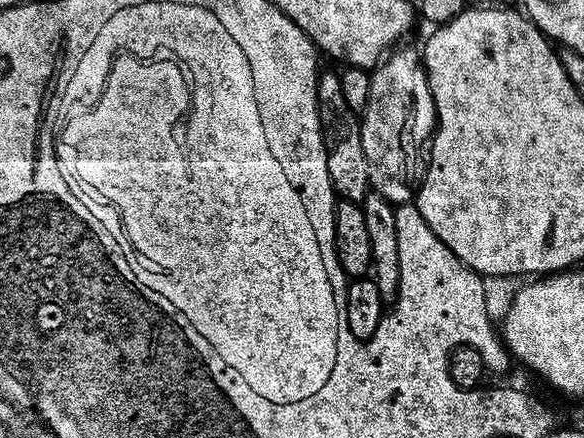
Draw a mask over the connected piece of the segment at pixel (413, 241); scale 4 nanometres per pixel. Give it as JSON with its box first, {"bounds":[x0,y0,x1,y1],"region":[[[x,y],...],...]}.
{"bounds":[391,204,493,353],"region":[[[406,204],[398,206],[395,209],[395,229],[397,242],[399,243],[399,288],[397,289],[396,298],[392,299],[391,306],[397,310],[401,310],[399,315],[399,325],[403,328],[403,341],[411,342],[413,338],[432,338],[434,340],[434,348],[436,353],[444,353],[445,346],[448,348],[456,348],[459,346],[476,346],[482,345],[481,338],[489,338],[493,334],[493,322],[489,319],[489,302],[485,299],[485,282],[486,279],[475,273],[467,264],[463,264],[459,260],[459,256],[455,256],[455,252],[451,252],[451,248],[447,248],[447,244],[443,244],[443,240],[439,240],[439,236],[435,236],[435,232],[431,232],[431,224],[427,224],[427,220],[423,220],[423,212],[419,212],[416,204]]]}

